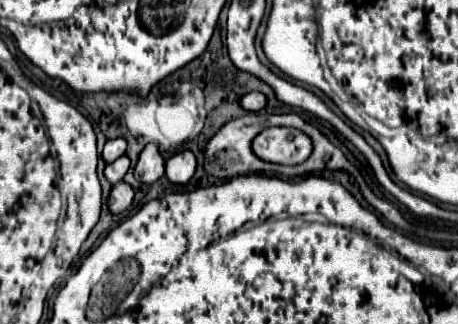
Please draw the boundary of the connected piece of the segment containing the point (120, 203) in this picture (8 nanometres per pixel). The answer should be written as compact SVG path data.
M119 181L117 185L113 185L111 195L109 195L109 201L107 201L109 211L111 211L111 213L121 213L121 211L125 211L125 209L131 205L134 196L135 192L131 189L131 185L127 185L125 181Z

